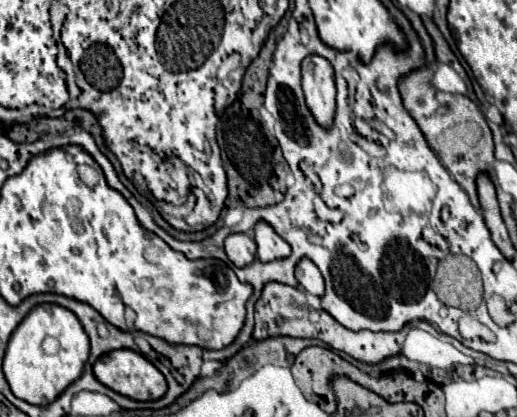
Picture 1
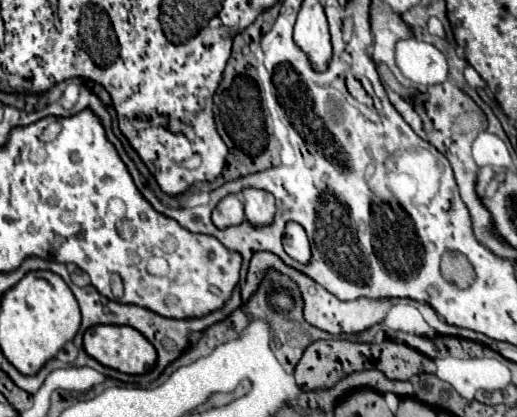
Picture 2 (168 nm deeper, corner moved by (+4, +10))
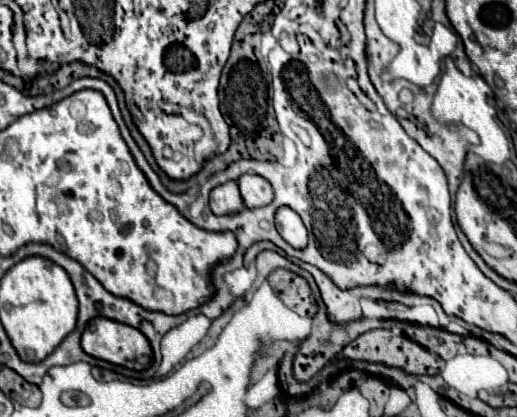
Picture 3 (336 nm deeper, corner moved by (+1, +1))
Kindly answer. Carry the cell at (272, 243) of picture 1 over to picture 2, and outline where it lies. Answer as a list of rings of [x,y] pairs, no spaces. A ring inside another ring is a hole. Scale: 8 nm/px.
[[[244,188],[242,196],[244,196],[246,218],[252,224],[268,224],[268,222],[272,222],[276,206],[274,206],[274,196],[270,192],[260,190],[260,188]]]

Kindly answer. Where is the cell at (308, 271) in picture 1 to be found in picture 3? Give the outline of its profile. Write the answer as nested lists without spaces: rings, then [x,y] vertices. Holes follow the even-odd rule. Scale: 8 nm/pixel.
[[[281,207],[275,215],[275,225],[277,225],[279,235],[293,249],[305,249],[307,247],[307,229],[295,211],[291,211],[289,207]]]

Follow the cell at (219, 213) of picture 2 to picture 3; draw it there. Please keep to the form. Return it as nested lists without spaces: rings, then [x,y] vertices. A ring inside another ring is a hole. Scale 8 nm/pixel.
[[[229,181],[221,187],[215,187],[209,195],[209,205],[215,215],[227,215],[227,213],[239,213],[239,209],[245,209],[243,199],[239,195],[237,183]]]

